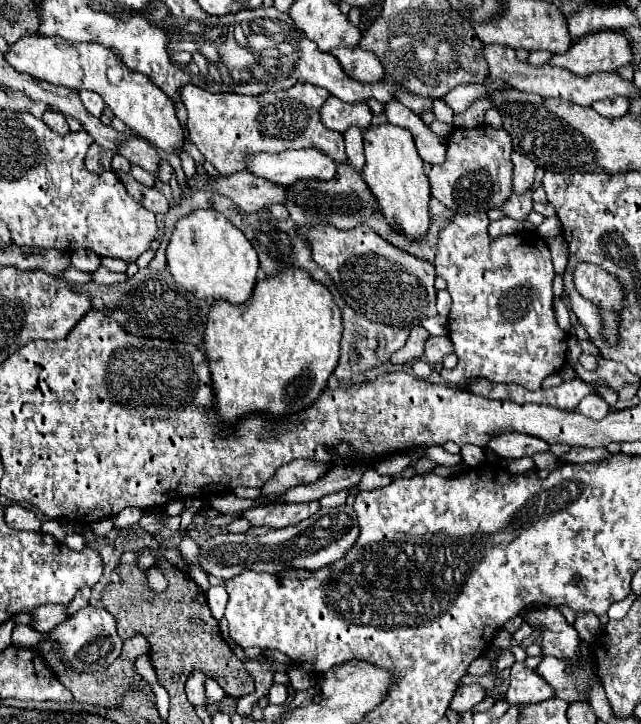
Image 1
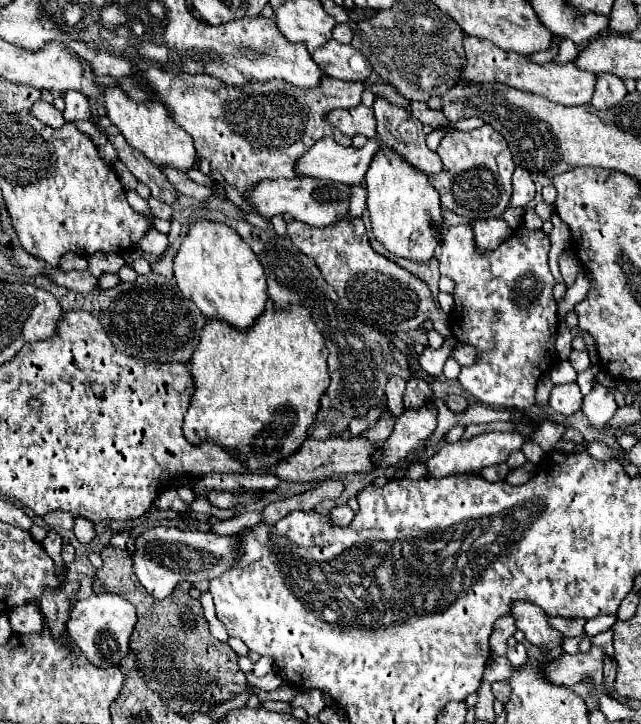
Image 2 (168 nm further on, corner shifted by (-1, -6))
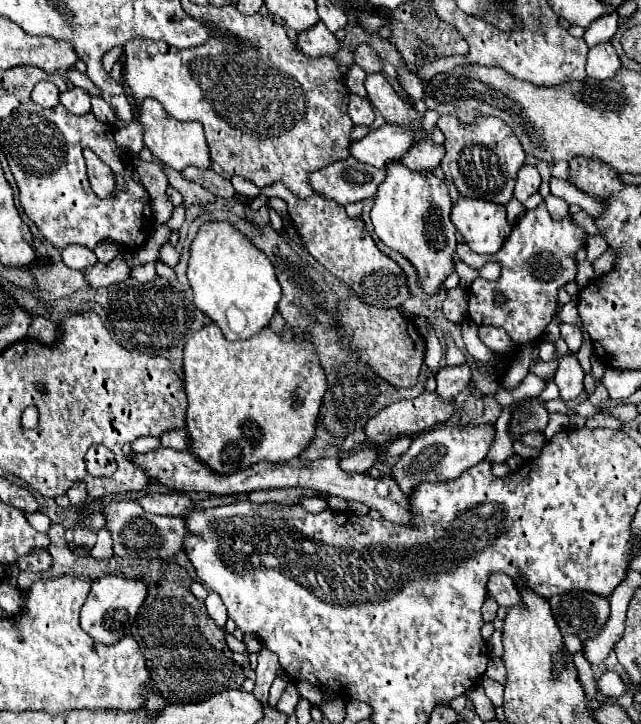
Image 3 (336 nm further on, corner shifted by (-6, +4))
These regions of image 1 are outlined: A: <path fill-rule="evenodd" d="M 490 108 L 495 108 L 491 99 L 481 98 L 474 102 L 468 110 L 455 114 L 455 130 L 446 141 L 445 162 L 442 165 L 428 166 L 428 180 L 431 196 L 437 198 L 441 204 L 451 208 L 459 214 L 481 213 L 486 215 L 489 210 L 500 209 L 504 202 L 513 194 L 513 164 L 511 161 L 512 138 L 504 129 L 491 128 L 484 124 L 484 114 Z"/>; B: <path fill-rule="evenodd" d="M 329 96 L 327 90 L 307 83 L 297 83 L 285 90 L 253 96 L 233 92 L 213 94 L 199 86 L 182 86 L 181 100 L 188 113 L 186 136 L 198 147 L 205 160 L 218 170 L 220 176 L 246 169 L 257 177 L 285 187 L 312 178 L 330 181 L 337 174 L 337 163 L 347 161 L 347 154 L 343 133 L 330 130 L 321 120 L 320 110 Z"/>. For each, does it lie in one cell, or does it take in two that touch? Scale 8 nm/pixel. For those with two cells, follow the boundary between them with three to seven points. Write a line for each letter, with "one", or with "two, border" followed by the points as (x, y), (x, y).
A: two, border (484, 124), (478, 124), (474, 127), (455, 128)
B: two, border (337, 162), (319, 149), (306, 147), (274, 153), (249, 152), (244, 157), (245, 168)

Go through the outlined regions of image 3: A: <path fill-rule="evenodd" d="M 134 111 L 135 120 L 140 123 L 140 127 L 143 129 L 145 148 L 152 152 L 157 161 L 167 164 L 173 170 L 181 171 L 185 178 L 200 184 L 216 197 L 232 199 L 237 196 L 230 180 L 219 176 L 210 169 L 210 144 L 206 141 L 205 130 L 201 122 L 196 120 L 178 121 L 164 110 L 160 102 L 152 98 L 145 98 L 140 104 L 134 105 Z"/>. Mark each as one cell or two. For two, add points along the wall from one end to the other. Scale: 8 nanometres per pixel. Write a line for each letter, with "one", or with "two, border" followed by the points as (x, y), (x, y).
A: two, border (209, 168), (188, 165), (182, 172)

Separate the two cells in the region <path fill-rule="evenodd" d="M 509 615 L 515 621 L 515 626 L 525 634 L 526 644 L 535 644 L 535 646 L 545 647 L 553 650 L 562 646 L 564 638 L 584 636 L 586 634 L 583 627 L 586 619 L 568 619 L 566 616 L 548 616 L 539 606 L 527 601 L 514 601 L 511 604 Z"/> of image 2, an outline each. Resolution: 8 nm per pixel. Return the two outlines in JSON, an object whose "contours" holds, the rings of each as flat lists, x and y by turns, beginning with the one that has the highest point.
{"contours":[[[514,601,511,604,509,615,513,617,516,628,525,634,526,644,535,644,537,647,545,647,549,650,562,646,564,636,560,635,560,632,557,632,554,628,551,628,548,624,548,615,539,606,532,602]],[[548,616,548,624,551,628,560,632,564,638,584,636,586,634,583,627,586,619,568,619,566,616]]]}

